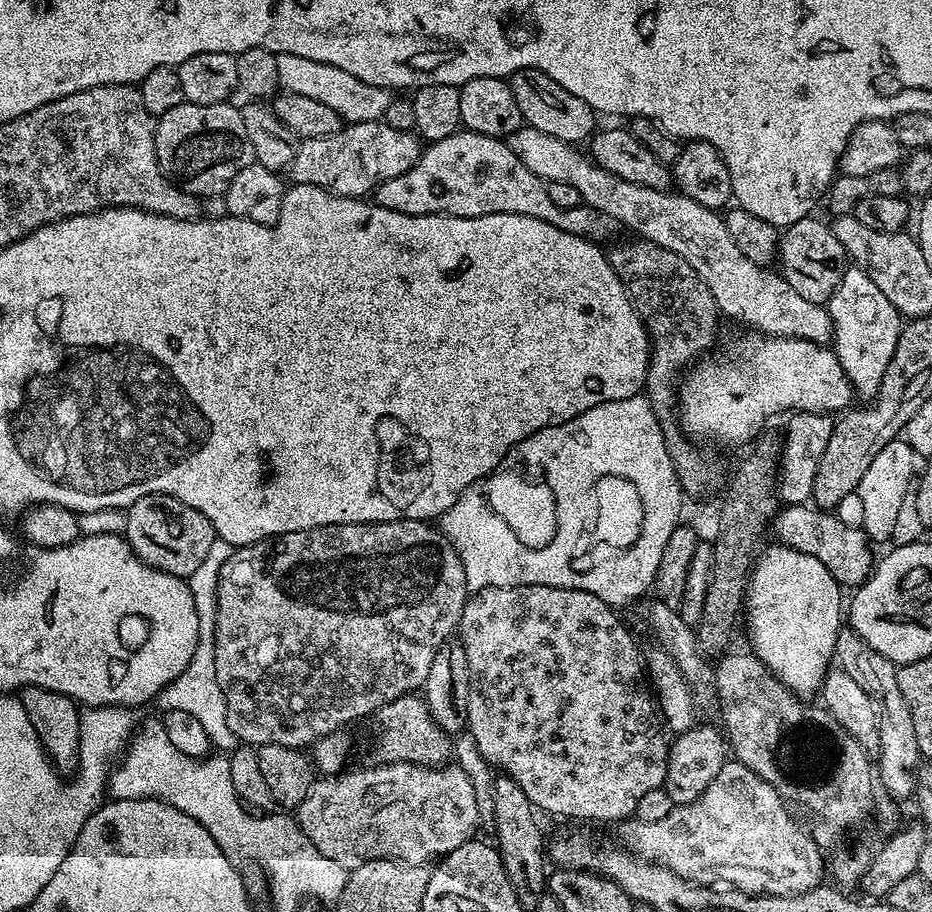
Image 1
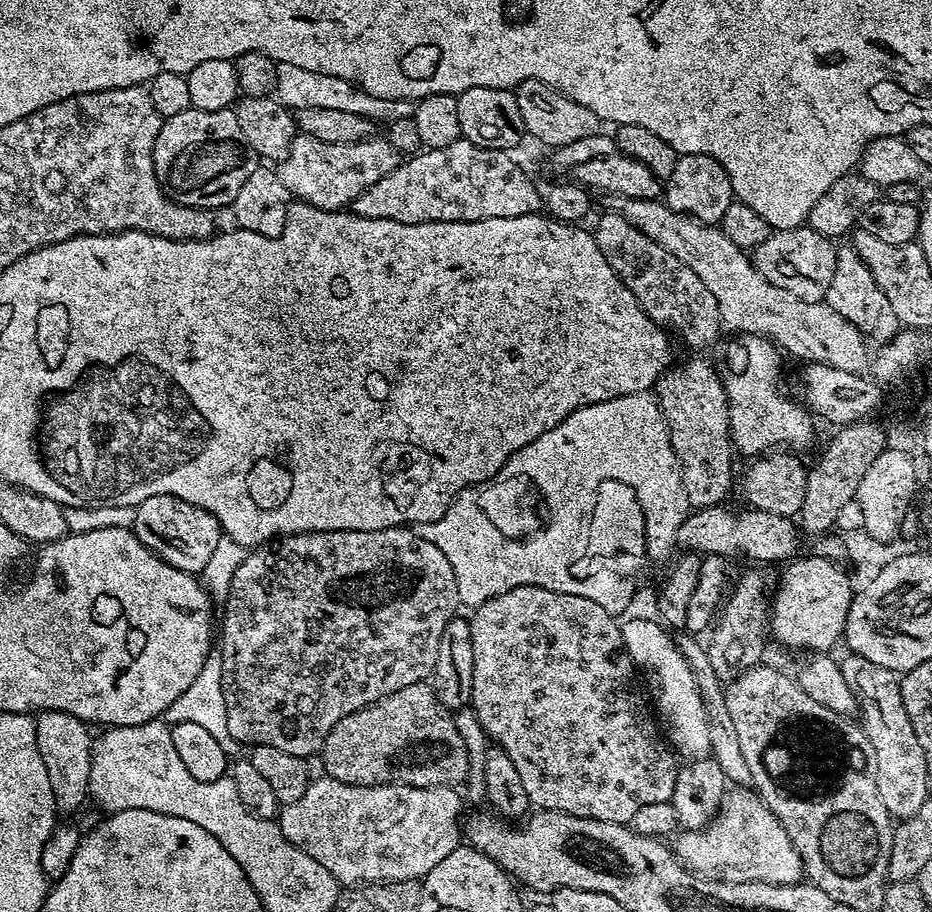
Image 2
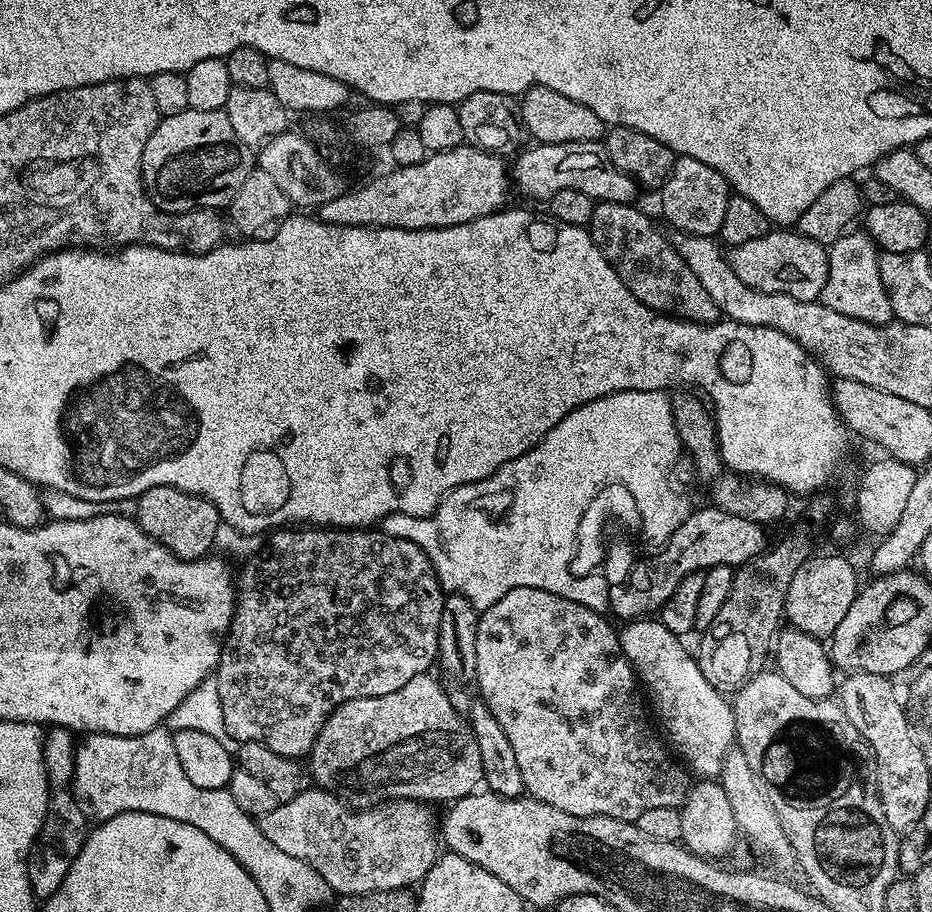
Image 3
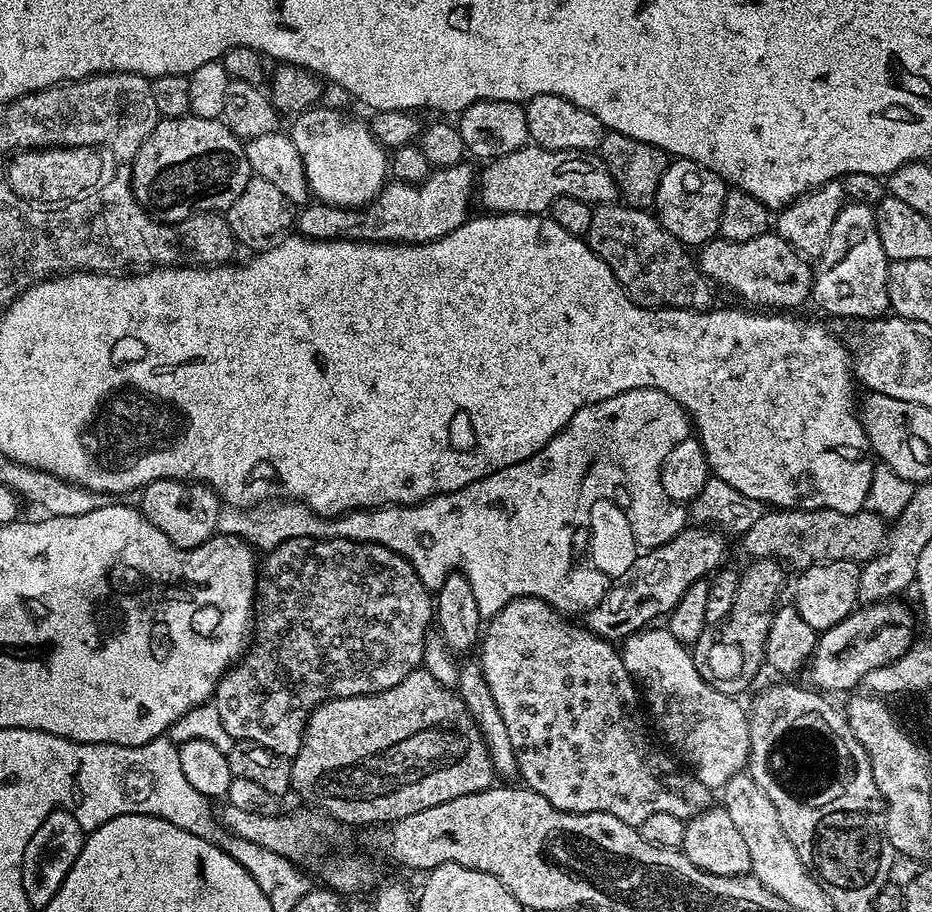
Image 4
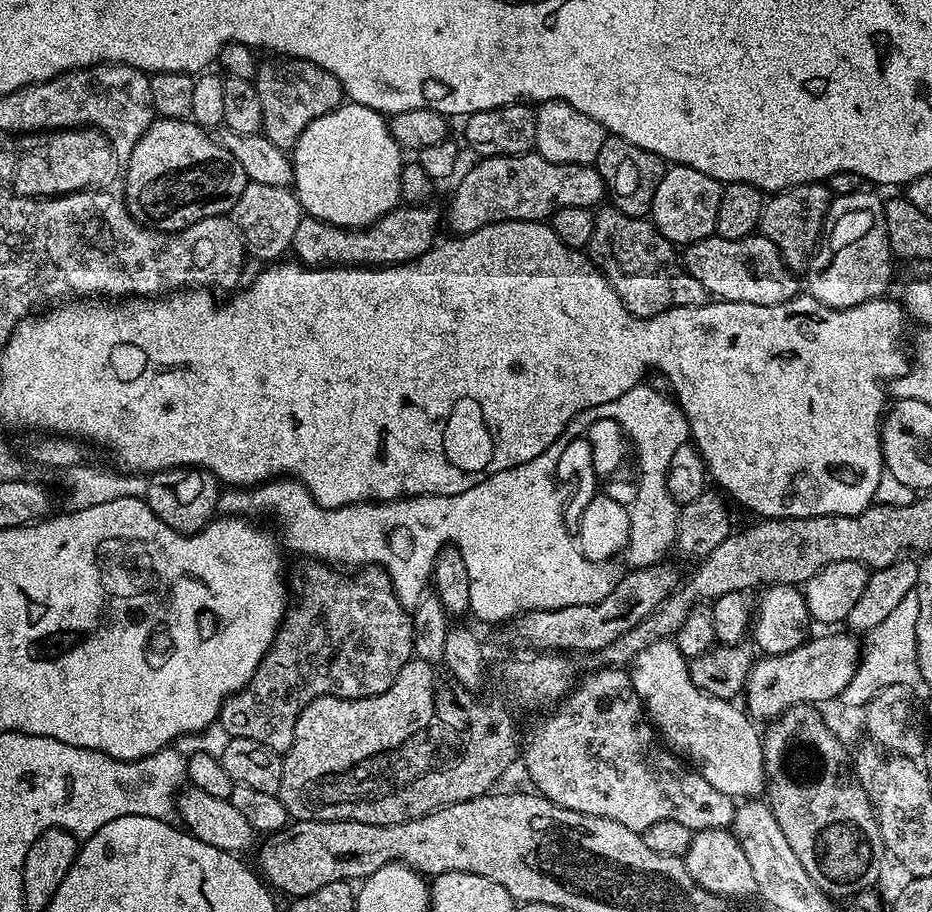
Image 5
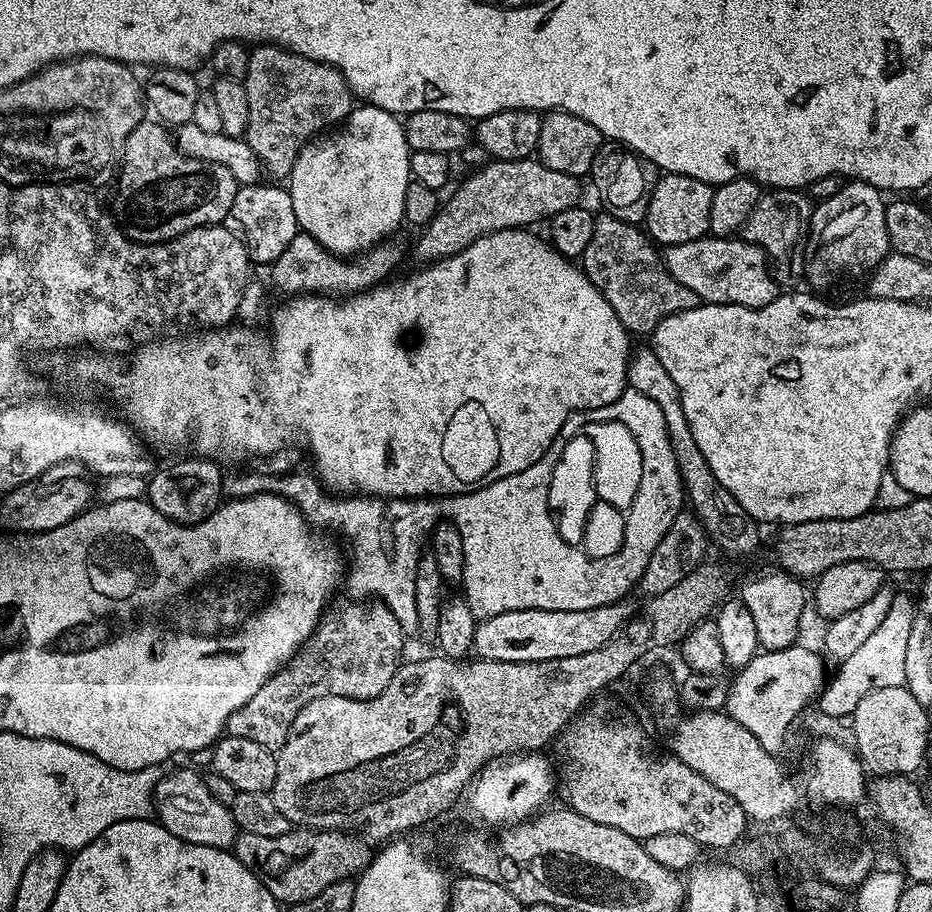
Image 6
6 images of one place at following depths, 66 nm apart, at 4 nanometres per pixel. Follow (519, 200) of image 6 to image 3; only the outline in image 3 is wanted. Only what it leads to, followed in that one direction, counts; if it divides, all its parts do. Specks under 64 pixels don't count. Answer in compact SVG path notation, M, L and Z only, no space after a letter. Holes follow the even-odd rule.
M594 140L582 142L558 142L557 144L541 144L539 142L525 147L520 157L510 168L510 180L524 196L532 200L547 202L558 190L582 190L582 194L590 194L594 201L618 202L632 204L635 201L638 185L636 179L613 164L609 164L603 143Z

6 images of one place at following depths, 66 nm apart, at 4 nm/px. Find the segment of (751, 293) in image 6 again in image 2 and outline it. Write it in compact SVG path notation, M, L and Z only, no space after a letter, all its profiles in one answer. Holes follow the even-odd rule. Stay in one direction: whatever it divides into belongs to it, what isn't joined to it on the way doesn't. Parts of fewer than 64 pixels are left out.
M807 226L798 228L778 228L769 231L766 242L751 249L752 265L768 282L790 290L802 302L821 302L827 297L830 282L834 278L837 245L827 236L823 236Z

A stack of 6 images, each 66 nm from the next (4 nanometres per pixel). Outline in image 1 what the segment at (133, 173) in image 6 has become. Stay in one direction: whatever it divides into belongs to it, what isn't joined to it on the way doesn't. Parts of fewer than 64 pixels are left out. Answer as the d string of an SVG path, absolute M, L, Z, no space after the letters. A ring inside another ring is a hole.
M232 102L198 106L183 103L166 110L156 120L156 157L165 176L191 196L223 197L228 181L246 166L256 163L254 146L248 137L246 122Z

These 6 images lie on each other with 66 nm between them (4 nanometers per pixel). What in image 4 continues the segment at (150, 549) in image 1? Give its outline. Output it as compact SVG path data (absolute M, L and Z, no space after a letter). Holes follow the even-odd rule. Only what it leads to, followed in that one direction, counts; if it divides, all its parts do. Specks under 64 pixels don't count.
M155 480L139 493L138 507L145 518L154 522L170 542L179 548L193 548L217 535L216 523L222 501L216 491L203 482Z

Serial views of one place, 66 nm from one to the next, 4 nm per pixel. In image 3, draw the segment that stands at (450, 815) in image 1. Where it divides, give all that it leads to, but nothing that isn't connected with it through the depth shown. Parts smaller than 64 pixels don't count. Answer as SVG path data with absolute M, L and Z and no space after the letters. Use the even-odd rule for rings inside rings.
M308 786L294 798L277 803L276 808L270 810L270 814L259 817L258 823L262 834L266 834L266 838L270 838L270 842L274 842L274 846L278 846L278 850L290 854L290 858L298 858L302 862L306 862L314 870L318 870L318 874L322 874L322 878L333 893L340 896L361 896L367 892L393 892L395 888L411 889L413 886L419 885L424 875L434 867L442 852L442 840L438 835L438 816L435 816L428 808L431 807L427 803L418 800L390 800L371 808L353 810L351 807L345 806L335 792L325 792L323 788Z

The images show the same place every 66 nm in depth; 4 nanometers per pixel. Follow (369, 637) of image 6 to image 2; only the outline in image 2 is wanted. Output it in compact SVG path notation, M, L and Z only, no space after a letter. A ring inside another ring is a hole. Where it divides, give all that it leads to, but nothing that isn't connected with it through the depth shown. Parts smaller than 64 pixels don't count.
M408 526L398 528L387 528L386 530L334 530L333 532L296 532L293 536L285 536L276 542L261 544L249 551L245 555L244 560L234 570L232 581L227 586L226 595L228 595L228 609L224 612L224 617L218 620L218 649L222 660L222 694L226 700L226 723L230 728L230 734L240 741L241 745L251 746L253 744L265 744L266 746L278 746L278 750L286 750L286 754L294 754L295 756L303 756L312 758L312 755L319 753L324 746L324 740L331 730L342 718L346 718L346 714L354 714L358 710L362 710L366 706L370 706L374 702L378 702L382 698L386 698L390 694L394 694L394 690L402 690L406 686L414 686L415 684L427 681L432 675L432 667L436 661L438 654L438 642L442 642L442 630L446 630L446 622L450 622L453 616L457 615L458 605L460 604L460 595L458 594L458 586L454 578L454 570L450 566L450 562L446 562L446 554L442 554L442 550L438 550L438 546L434 546L434 542L426 542L426 538L420 536L419 531L413 530Z

